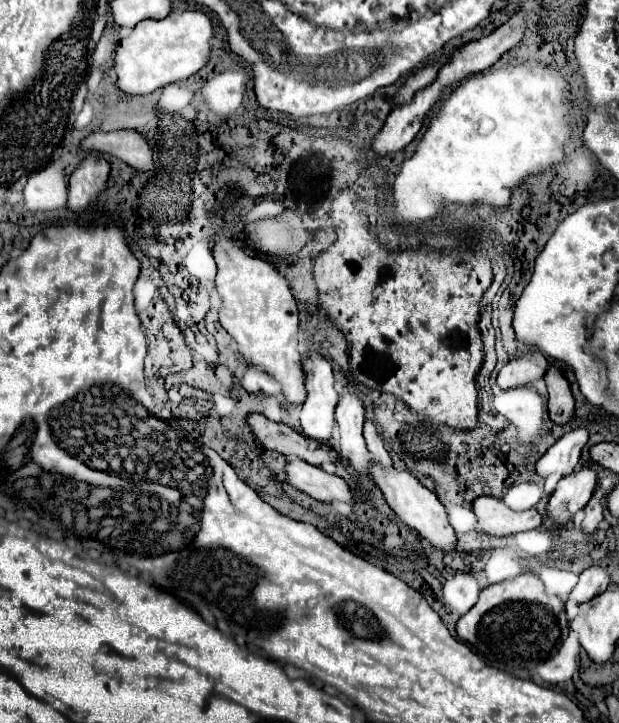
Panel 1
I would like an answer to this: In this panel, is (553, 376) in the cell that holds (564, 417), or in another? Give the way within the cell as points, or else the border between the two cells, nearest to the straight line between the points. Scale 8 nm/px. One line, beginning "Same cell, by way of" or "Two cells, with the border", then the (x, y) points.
Same cell, by way of (568, 414)

